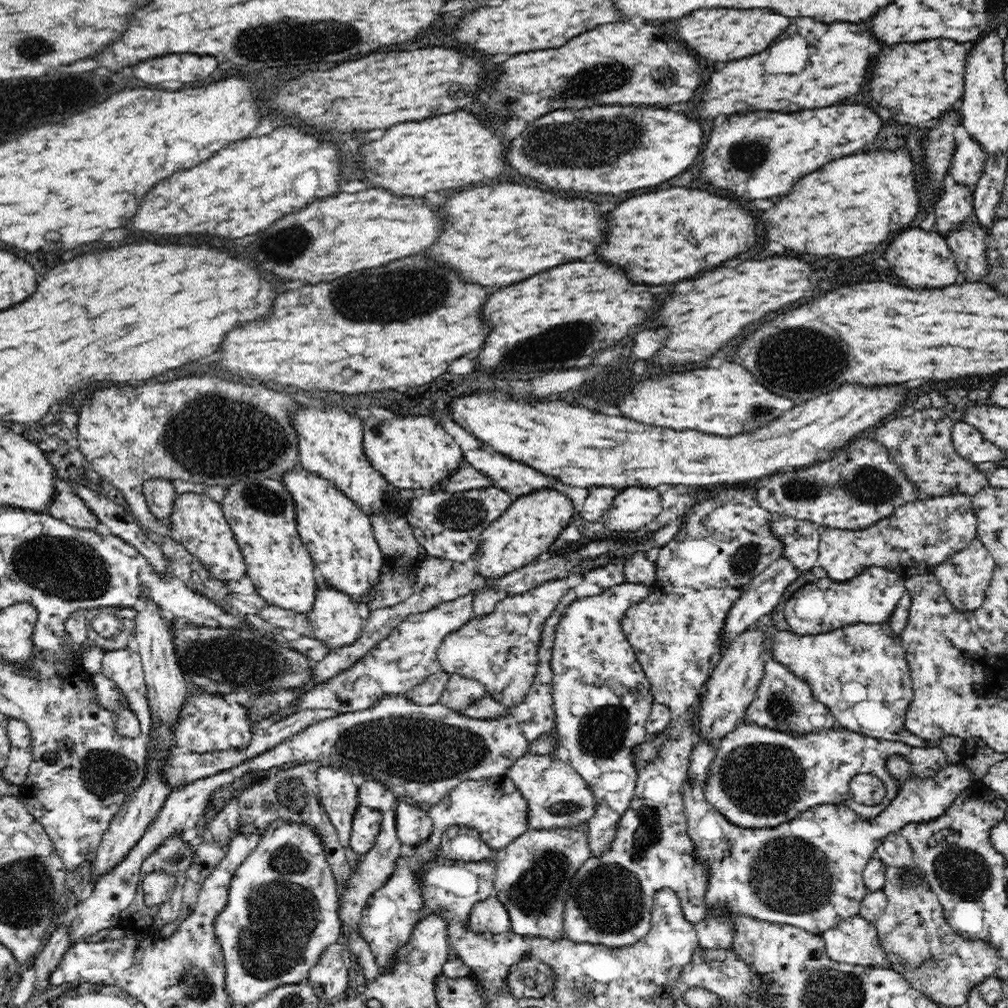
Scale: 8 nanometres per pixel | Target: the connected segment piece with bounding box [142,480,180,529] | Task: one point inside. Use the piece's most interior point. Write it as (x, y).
(161, 495)

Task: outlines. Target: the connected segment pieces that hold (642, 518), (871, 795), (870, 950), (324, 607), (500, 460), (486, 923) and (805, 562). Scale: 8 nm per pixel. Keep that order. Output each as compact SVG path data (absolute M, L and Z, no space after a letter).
M632 487L616 496L600 522L612 532L636 532L660 513L661 494L656 489Z
M856 774L849 783L849 796L863 805L879 805L887 797L887 792L886 784L875 774Z
M860 915L852 918L844 918L837 926L826 930L820 935L827 942L828 954L834 960L861 964L862 966L889 966L888 960L884 956L884 951L880 947L874 925L864 920Z
M330 587L319 589L314 608L308 614L312 637L329 651L354 646L363 632L358 604Z
M480 448L468 451L465 454L465 461L478 468L478 470L486 472L488 476L491 476L494 479L496 487L513 494L514 499L528 496L529 494L541 490L554 490L559 483L556 478L545 475L535 468L521 464L518 461L513 461L512 459L499 454L491 456L486 450Z
M494 894L474 905L470 917L470 927L474 931L510 932L511 916L504 903Z
M781 517L773 522L772 530L785 543L784 557L801 572L812 570L819 560L819 526L810 521Z

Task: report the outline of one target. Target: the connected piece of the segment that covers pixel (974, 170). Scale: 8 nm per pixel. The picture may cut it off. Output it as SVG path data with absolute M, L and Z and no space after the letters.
M971 134L966 136L956 148L954 166L950 172L956 182L975 187L986 166L987 154L987 150L977 138Z

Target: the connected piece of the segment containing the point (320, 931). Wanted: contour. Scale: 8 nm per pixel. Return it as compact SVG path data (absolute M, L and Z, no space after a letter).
M278 818L268 822L265 828L259 834L257 847L248 855L248 858L236 870L232 878L230 887L230 900L227 909L222 916L218 917L218 936L221 940L224 956L227 964L227 991L231 994L232 1002L247 1002L248 1006L254 1004L260 997L266 996L277 986L288 983L304 981L309 974L309 970L318 962L320 952L329 944L341 941L344 935L344 923L341 918L341 894L336 878L330 863L328 862L327 852L324 846L322 835L315 826L307 822L296 822L295 820L286 820Z

